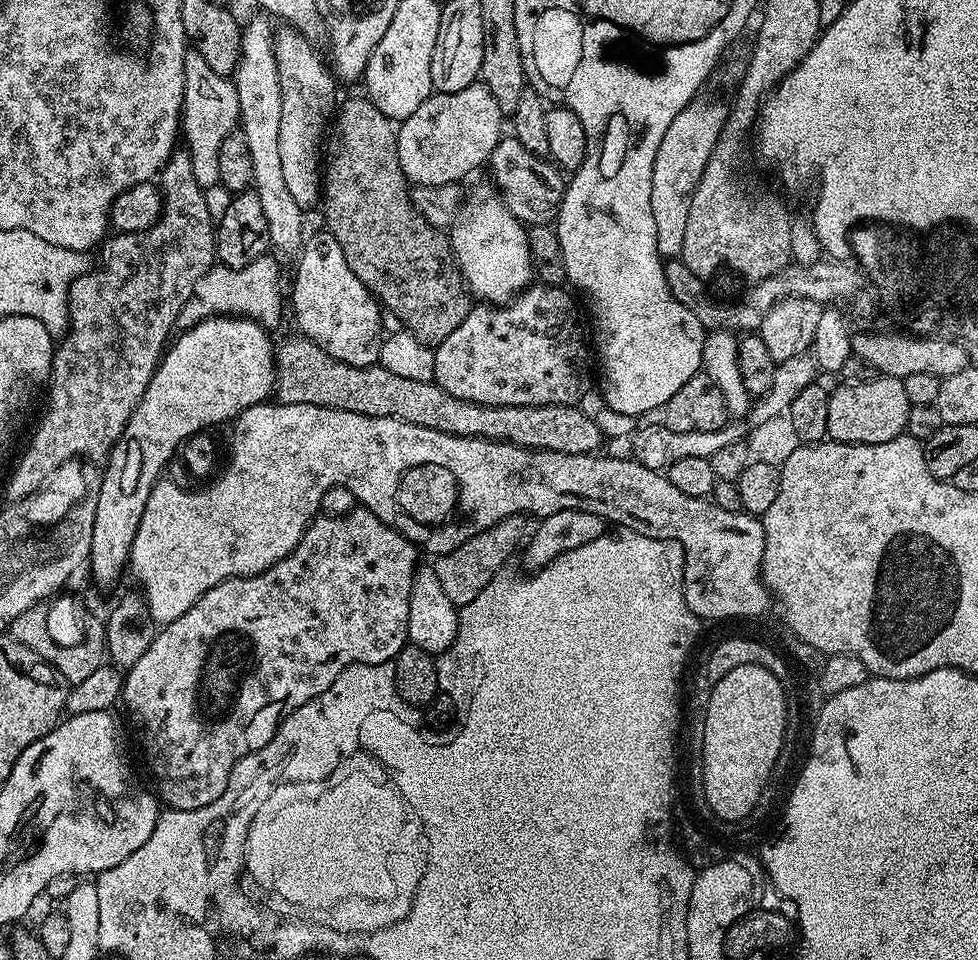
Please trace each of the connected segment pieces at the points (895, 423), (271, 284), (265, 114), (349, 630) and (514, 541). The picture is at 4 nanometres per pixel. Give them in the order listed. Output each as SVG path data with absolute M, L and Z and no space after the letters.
M877 375L871 380L844 382L841 385L841 388L833 387L828 397L830 418L828 419L827 439L837 440L839 444L885 444L901 436L907 429L910 405L901 377Z
M272 254L259 256L245 268L227 268L217 263L198 282L192 291L192 297L182 306L178 321L181 329L193 328L212 316L231 316L245 320L255 320L264 328L275 329L280 315L286 312L286 300L280 297L280 264Z
M264 20L245 23L240 33L240 61L234 73L240 107L239 127L246 138L246 146L250 146L250 162L254 162L252 188L261 199L262 210L266 213L271 247L277 248L277 253L285 252L295 257L306 239L306 212L298 206L298 202L294 202L282 175L282 153L278 142L278 130L282 130L282 86L278 82L278 62L274 58L274 32L271 27L268 29L269 21Z
M363 506L353 507L347 516L317 515L289 556L257 576L236 576L232 580L223 580L218 586L206 590L206 594L202 594L202 598L198 598L198 602L194 602L194 606L190 606L182 618L163 625L157 631L156 637L150 642L150 650L146 650L146 654L142 654L142 658L138 658L138 662L134 662L134 666L127 669L123 677L122 708L124 704L129 722L136 727L144 760L156 779L155 791L163 803L165 800L168 808L194 810L214 802L214 798L226 790L230 774L241 758L266 746L266 742L274 738L276 727L285 714L318 698L318 694L322 694L322 690L326 690L334 678L338 678L338 674L342 674L342 670L351 664L387 664L395 661L396 655L409 643L410 586L418 567L416 548L412 544L415 543L403 531L391 524L383 524L370 509Z
M523 515L512 516L489 528L479 529L470 538L466 538L466 542L450 550L450 554L435 557L434 567L438 574L438 583L442 585L442 591L445 592L446 598L450 598L452 604L463 606L474 602L474 598L478 598L478 594L482 594L482 590L507 565L504 563L515 552L517 555L526 536L524 520Z

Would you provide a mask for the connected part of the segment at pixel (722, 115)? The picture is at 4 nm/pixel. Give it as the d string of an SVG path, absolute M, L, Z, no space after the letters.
M697 98L687 104L670 122L662 146L654 158L654 174L650 182L650 210L658 229L658 250L661 257L679 257L686 235L686 221L690 215L690 198L696 193L698 182L710 162L710 156L728 120L729 105L720 100Z

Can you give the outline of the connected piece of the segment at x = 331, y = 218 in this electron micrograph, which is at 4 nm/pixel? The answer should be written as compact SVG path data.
M367 98L348 100L343 104L344 101L339 105L331 121L330 131L322 148L322 209L324 208L324 220L328 223L325 224L326 230L336 239L338 246L342 246L342 254L346 254L346 266L350 266L354 274L358 274L358 278L368 287L368 291L386 309L387 315L389 312L400 323L398 325L403 331L408 332L428 349L434 350L439 344L446 342L446 338L450 338L450 334L454 334L458 326L462 326L462 318L466 318L470 307L470 293L463 278L460 277L460 267L456 265L456 260L452 256L449 237L439 227L432 225L412 204L407 192L408 183L397 158L396 128L393 121L386 118L382 110L378 110L378 106L374 106Z

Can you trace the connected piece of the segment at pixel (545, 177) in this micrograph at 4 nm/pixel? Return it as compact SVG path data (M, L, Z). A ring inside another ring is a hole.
M508 134L500 139L498 146L492 151L491 168L492 176L496 179L496 191L504 199L504 205L508 207L510 214L514 214L514 218L518 218L521 224L531 226L552 224L555 221L566 195L565 177L555 164L531 152L514 135Z

